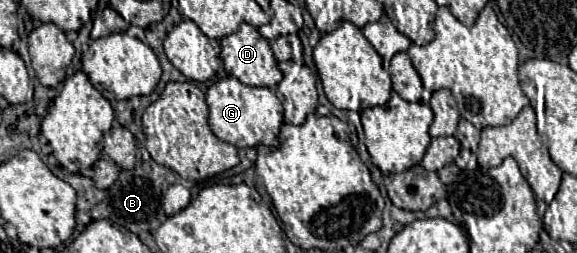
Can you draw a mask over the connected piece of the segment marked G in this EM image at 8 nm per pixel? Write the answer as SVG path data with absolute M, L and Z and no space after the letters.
M225 78L209 86L207 90L209 104L209 126L217 138L233 144L235 148L251 146L277 146L279 128L283 124L283 106L281 100L269 88L245 86L237 78Z

